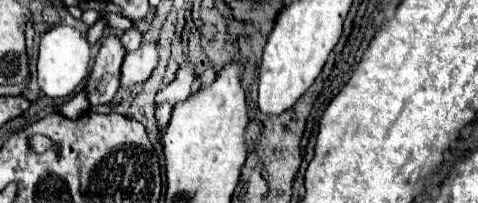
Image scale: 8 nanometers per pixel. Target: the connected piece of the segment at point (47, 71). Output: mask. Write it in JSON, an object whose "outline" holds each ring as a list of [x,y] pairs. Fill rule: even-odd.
{"outline":[[[52,26],[40,36],[38,48],[38,86],[50,98],[70,96],[88,76],[90,46],[86,38],[72,26]]]}

